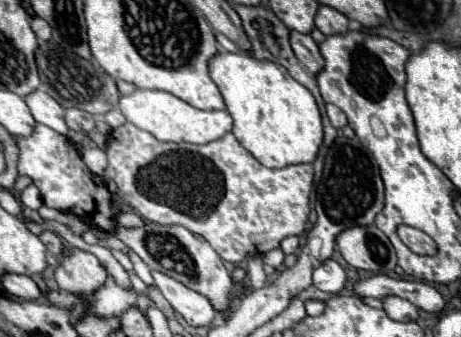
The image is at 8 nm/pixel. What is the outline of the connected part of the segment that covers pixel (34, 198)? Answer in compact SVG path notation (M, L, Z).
M31 184L24 189L20 194L20 200L25 206L33 210L38 210L43 204L39 190L34 184Z

